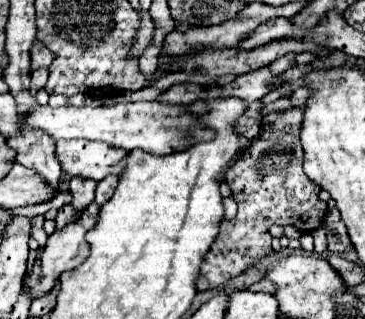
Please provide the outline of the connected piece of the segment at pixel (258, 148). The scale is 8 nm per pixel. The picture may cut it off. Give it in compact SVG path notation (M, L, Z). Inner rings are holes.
M288 109L280 113L268 113L262 119L264 135L254 139L242 153L242 157L226 171L226 183L232 189L232 197L238 203L238 215L232 221L220 223L220 233L212 243L200 267L200 277L196 281L198 291L218 287L230 277L246 271L254 259L272 253L270 247L270 225L294 225L302 233L312 233L318 229L326 217L326 203L318 199L322 191L302 169L302 145L300 145L300 125L304 119L304 109Z

